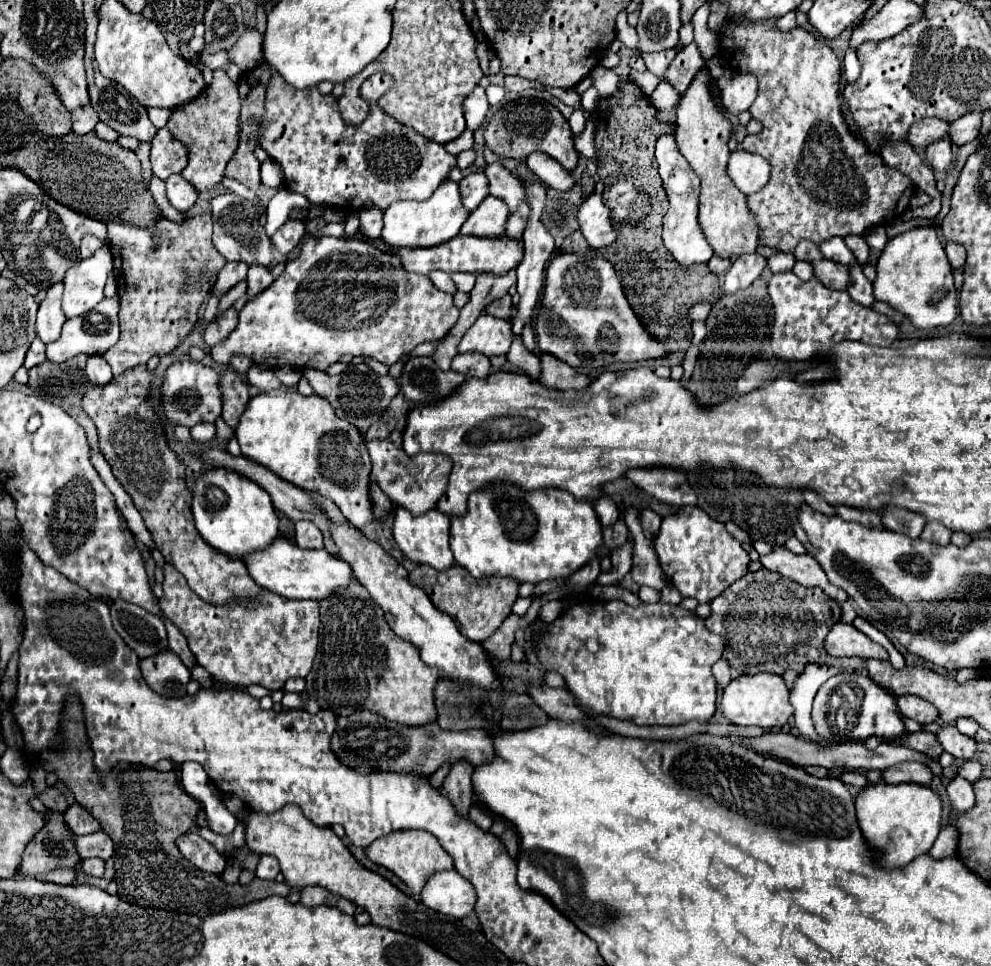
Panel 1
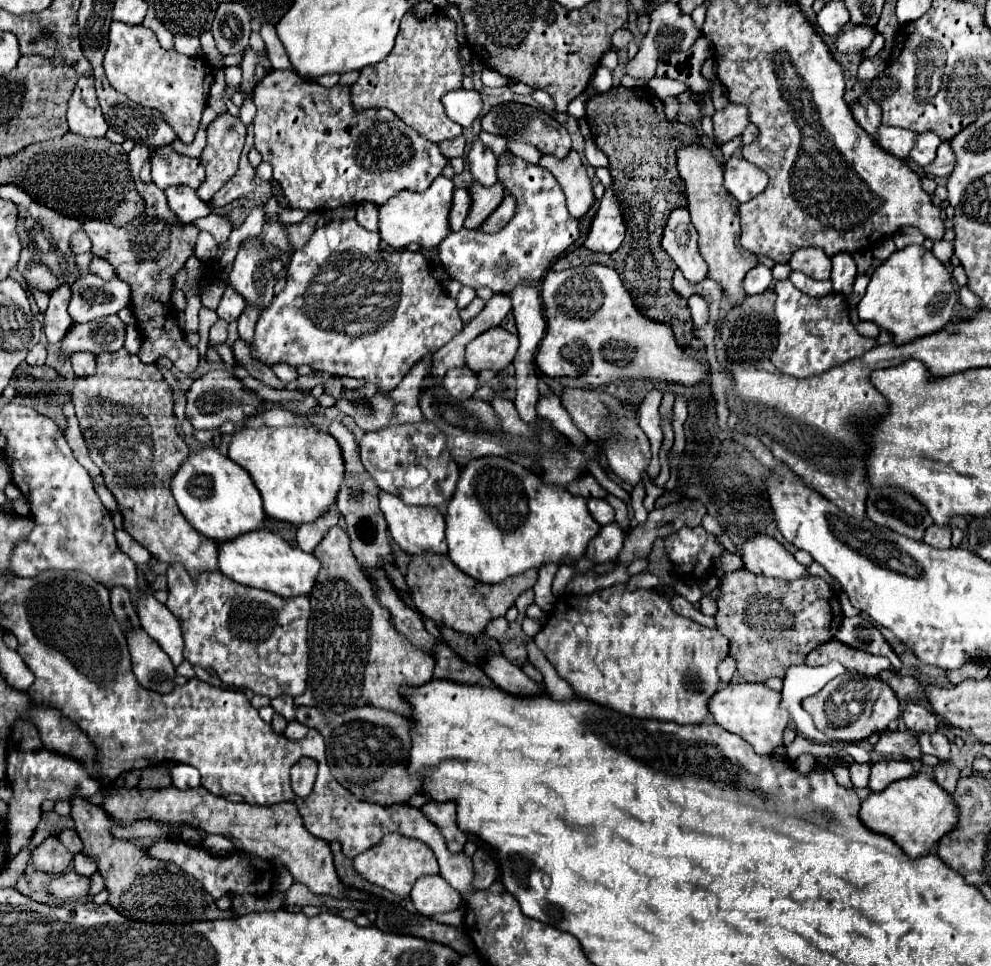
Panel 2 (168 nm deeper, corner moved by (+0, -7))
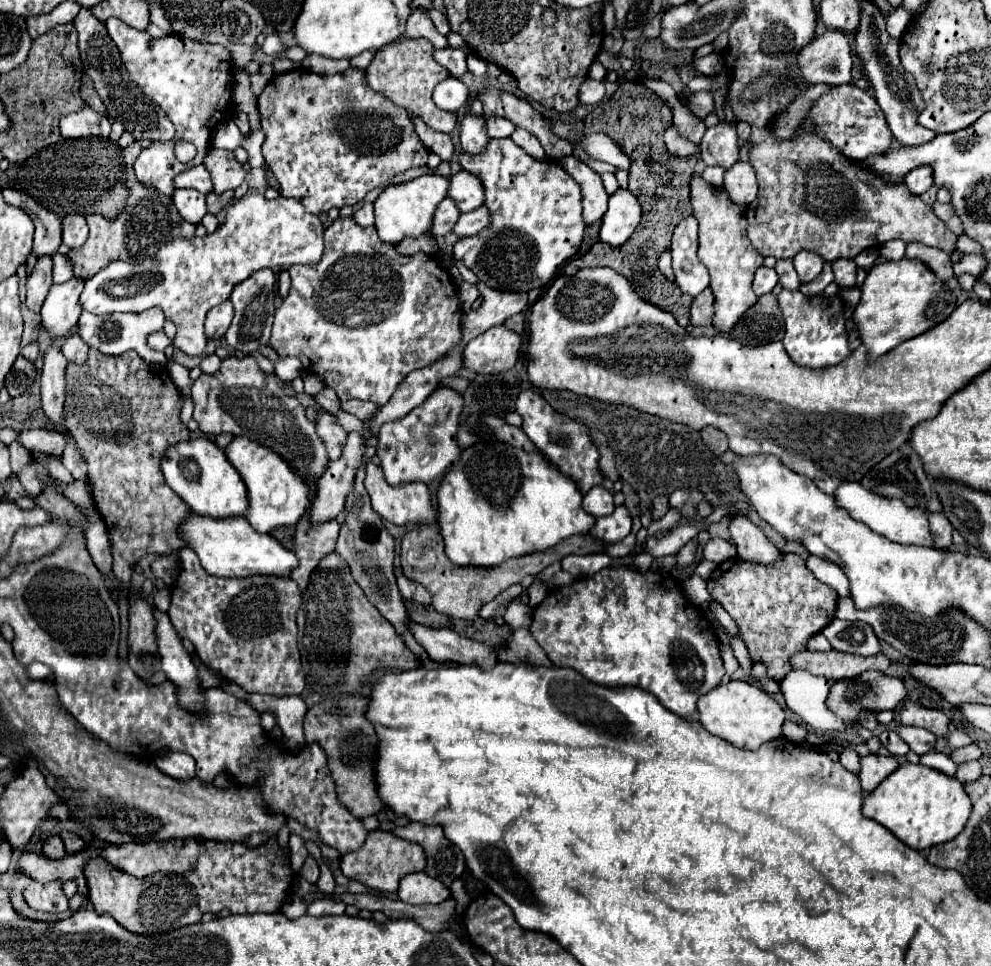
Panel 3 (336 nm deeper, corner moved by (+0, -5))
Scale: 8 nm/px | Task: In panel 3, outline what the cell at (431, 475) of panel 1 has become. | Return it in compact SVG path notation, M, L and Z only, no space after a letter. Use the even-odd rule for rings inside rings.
M441 387L421 407L413 409L403 419L385 423L377 437L379 439L377 453L381 457L385 479L391 485L399 485L405 481L427 483L451 471L461 455L461 449L457 447L457 425L461 409L463 409L463 397L449 387ZM425 453L429 453L429 463L421 465Z

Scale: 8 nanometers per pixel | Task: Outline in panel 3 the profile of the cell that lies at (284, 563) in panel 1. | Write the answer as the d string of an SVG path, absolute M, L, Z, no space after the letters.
M189 515L177 529L185 547L193 549L203 569L215 577L251 577L251 575L277 575L289 577L297 567L295 553L281 547L271 535L257 533L245 517L237 519L205 519L205 515Z

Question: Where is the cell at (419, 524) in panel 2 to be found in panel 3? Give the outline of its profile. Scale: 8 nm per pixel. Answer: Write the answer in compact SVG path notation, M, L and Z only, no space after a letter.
M368 446L365 450L365 456L367 457L365 489L367 489L369 497L371 497L371 507L373 507L373 511L375 511L381 519L385 519L385 521L389 521L389 523L395 523L395 525L435 523L435 521L437 521L437 511L431 507L431 497L429 497L427 485L425 485L425 483L401 483L401 485L397 485L397 487L387 485L381 467L377 467L377 465L371 463L374 454L375 449Z

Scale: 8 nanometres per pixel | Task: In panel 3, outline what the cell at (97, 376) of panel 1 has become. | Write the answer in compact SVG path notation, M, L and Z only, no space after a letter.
M71 333L71 335L65 337L61 351L63 351L63 355L65 355L71 363L85 363L85 357L87 357L89 347L85 345L85 341L83 341L77 333Z

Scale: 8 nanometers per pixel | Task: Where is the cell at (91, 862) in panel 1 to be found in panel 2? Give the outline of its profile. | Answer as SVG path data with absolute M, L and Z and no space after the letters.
M71 871L53 879L53 883L49 885L49 893L61 899L79 899L89 893L89 883L91 883L89 877Z

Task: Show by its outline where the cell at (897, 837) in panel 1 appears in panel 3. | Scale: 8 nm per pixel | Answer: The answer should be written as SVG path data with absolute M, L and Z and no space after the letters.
M903 763L865 797L863 815L887 827L911 849L925 851L953 839L965 827L971 807L965 785L957 777L949 777L921 763Z

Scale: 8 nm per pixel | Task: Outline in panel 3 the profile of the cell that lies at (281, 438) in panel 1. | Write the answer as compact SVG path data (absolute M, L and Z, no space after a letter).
M235 437L225 447L225 455L247 487L249 507L245 511L245 519L259 533L271 533L277 527L295 525L301 519L307 509L309 489L305 487L305 481L279 455L259 443L249 441L247 437Z

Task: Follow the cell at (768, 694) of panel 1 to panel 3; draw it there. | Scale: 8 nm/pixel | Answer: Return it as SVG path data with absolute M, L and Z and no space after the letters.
M729 681L725 685L719 685L701 697L697 707L699 723L709 733L727 739L741 749L759 749L763 743L783 735L781 725L785 719L785 711L769 693L759 689L755 683Z

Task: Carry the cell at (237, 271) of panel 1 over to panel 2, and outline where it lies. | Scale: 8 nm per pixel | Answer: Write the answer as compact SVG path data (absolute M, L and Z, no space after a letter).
M227 285L225 293L221 297L221 303L217 307L217 315L221 319L225 319L227 323L231 323L241 315L243 309L245 309L245 299L241 299L239 293L235 289L229 289L229 285Z

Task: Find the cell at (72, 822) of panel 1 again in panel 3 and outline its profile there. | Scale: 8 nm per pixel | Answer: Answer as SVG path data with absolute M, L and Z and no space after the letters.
M63 831L61 833L61 839L65 843L65 851L67 853L77 853L77 851L83 851L85 849L85 841L81 837L77 837L75 833L67 833Z

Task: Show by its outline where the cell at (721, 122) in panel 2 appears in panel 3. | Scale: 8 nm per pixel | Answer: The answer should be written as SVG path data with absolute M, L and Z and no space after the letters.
M717 123L709 127L701 141L701 159L705 165L719 165L723 169L733 167L733 163L739 161L735 125Z

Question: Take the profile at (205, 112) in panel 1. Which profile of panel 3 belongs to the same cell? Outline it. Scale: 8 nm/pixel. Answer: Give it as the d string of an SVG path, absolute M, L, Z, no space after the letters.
M211 149L207 153L203 165L211 173L215 193L235 191L245 179L245 171L243 171L241 163L237 163L237 159L233 157L233 151Z

